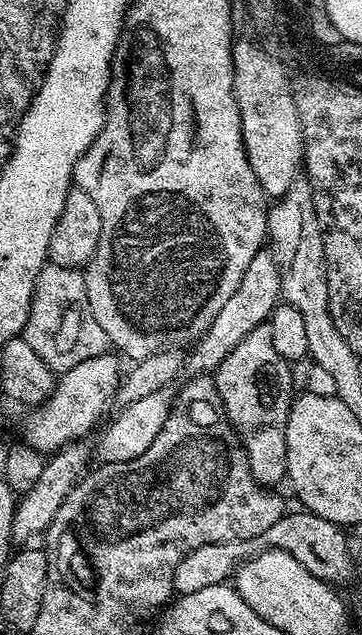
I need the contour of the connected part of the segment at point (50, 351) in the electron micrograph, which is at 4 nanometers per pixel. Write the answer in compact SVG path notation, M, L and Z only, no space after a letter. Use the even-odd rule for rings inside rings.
M52 262L44 264L37 274L29 318L25 322L21 335L25 342L29 342L30 349L39 355L41 362L45 362L45 366L49 366L56 374L69 371L80 362L85 362L85 358L97 358L109 348L105 330L101 330L97 318L93 318L93 310L89 310L89 298L85 290L83 272L78 267L66 268Z

